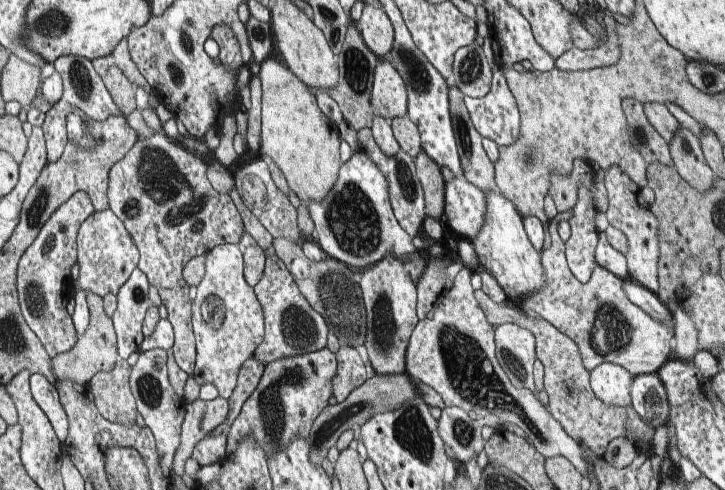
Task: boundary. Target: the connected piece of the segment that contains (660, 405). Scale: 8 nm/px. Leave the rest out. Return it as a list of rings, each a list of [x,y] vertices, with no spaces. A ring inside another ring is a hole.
[[[659,373],[633,377],[632,405],[644,422],[655,429],[668,424],[669,400]]]

